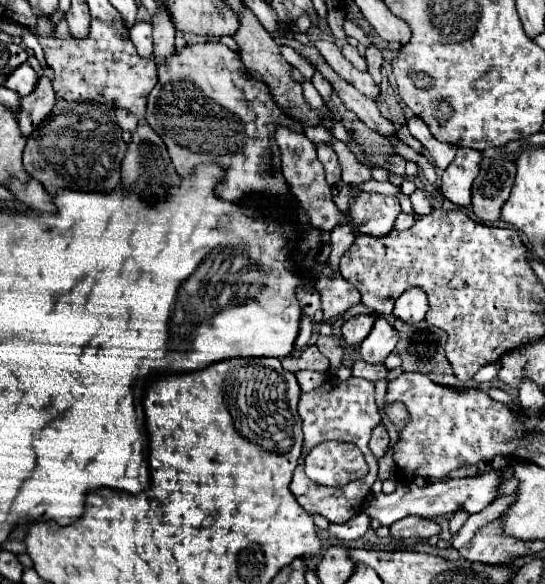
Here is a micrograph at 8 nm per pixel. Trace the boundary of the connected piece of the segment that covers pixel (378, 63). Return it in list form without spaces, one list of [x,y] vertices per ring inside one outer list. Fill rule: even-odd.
[[[370,45],[368,49],[366,49],[366,63],[368,63],[368,73],[372,75],[372,79],[374,79],[374,83],[380,87],[380,83],[382,83],[382,77],[380,77],[380,67],[382,67],[382,61],[384,61],[384,57],[382,57],[382,53],[374,47],[374,45]]]

